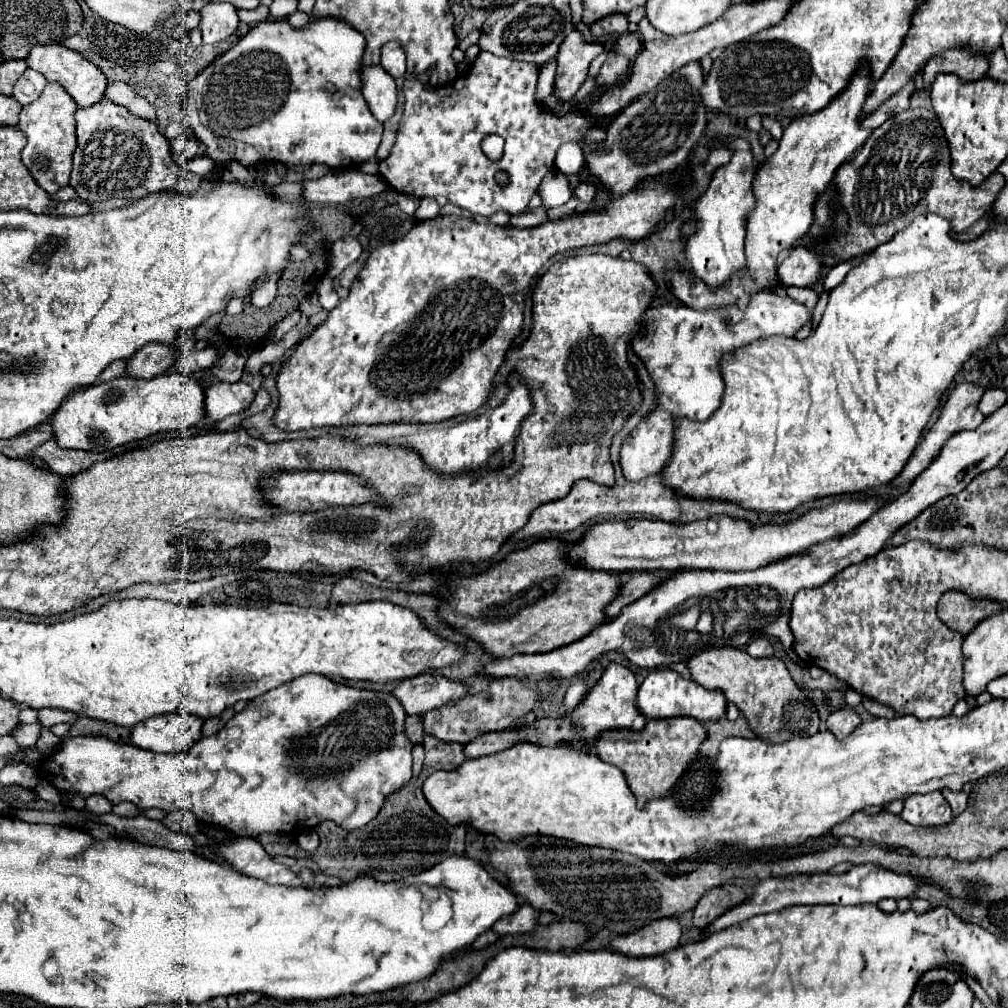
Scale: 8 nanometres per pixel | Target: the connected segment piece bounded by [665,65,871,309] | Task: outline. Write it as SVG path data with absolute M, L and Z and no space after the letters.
M863 65L851 79L849 87L835 97L825 109L803 115L793 119L783 137L779 141L779 149L773 157L769 157L759 169L753 179L753 193L755 193L755 209L749 213L747 219L747 235L745 235L745 257L747 265L745 271L737 271L725 287L717 287L717 291L705 287L701 279L693 275L689 269L677 267L677 263L665 265L665 281L669 291L683 301L691 309L717 309L727 305L737 305L741 309L747 307L749 295L755 291L765 291L769 281L777 279L775 259L777 255L793 247L803 235L809 233L813 225L813 199L817 199L817 191L825 191L835 177L835 171L841 163L847 161L871 135L871 129L859 127L859 113L869 95L871 77L867 65Z

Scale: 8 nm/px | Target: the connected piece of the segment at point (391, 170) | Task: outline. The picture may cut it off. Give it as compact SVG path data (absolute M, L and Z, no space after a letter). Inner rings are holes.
M481 51L473 61L471 69L461 75L455 83L445 87L429 87L415 77L409 77L403 85L405 91L405 113L399 125L397 141L387 159L379 161L379 175L395 187L395 191L411 197L447 197L453 205L459 205L473 215L491 217L497 211L507 211L511 215L521 213L529 207L533 195L537 195L541 179L553 169L555 153L559 145L565 141L579 143L585 133L595 125L591 117L583 117L581 113L567 113L565 117L555 117L541 109L535 101L539 69L531 63L497 57L487 51ZM489 135L501 135L505 139L503 157L497 159L491 167L489 157L481 151L481 141ZM497 171L505 171L509 175L507 185L499 185L495 179Z

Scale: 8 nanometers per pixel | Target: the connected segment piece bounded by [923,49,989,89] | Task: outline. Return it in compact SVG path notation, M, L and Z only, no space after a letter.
M955 49L955 51L945 51L937 57L933 57L925 67L923 67L923 89L929 89L935 75L939 73L955 73L959 79L973 81L985 77L987 71L987 57L977 57L971 51L965 49Z

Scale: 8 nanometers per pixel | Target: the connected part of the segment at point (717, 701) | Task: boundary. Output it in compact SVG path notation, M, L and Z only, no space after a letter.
M655 669L651 671L645 681L639 685L637 691L637 707L645 719L671 719L671 717L693 717L701 723L717 721L725 715L727 699L721 691L707 691L695 681L683 679L673 669Z

